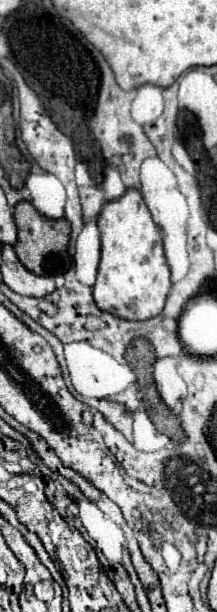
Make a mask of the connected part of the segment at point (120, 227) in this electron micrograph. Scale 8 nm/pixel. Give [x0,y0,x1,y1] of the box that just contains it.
[93,189,171,321]

